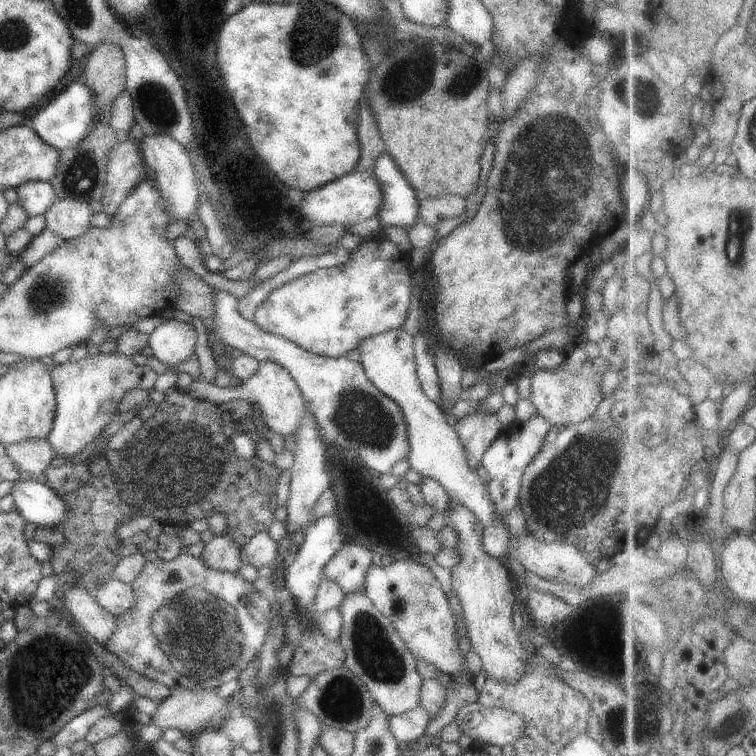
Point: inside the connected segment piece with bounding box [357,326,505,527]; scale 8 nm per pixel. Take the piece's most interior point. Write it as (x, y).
(388, 358)

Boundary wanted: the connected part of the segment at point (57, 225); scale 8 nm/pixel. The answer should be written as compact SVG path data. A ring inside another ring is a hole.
M57 199L45 212L45 224L54 235L74 240L90 230L92 215L89 202Z

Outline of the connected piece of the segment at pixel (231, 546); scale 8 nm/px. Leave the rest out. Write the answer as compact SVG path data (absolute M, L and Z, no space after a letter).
M220 534L205 544L200 557L208 568L236 573L243 566L240 550L241 546L234 540L230 540L226 534Z

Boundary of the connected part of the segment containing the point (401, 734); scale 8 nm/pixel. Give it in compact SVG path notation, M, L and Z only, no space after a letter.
M418 705L414 710L404 714L390 716L388 728L399 745L410 748L414 746L420 736L424 736L430 722L430 714Z

